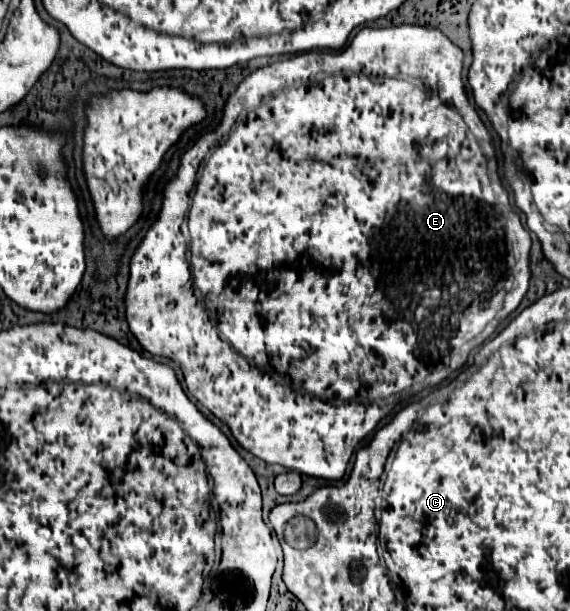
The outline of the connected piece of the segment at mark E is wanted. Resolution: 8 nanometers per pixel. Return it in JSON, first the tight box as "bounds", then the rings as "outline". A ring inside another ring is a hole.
{"bounds":[126,25,530,479],"outline":[[[400,25],[388,29],[364,27],[342,51],[336,53],[310,51],[278,61],[270,67],[258,69],[240,83],[236,93],[232,93],[226,109],[223,109],[223,118],[217,128],[202,134],[196,145],[182,155],[182,165],[178,175],[166,185],[160,217],[148,229],[144,241],[140,243],[130,263],[126,319],[130,331],[140,341],[140,345],[154,355],[174,361],[182,369],[186,387],[196,397],[196,401],[202,403],[214,417],[224,421],[232,437],[254,457],[266,463],[278,463],[282,467],[312,477],[342,479],[358,443],[370,431],[376,429],[380,419],[384,419],[394,409],[400,395],[406,391],[418,393],[428,385],[434,387],[440,381],[444,381],[452,371],[462,369],[468,361],[474,339],[478,337],[480,331],[484,331],[484,327],[488,327],[488,323],[492,323],[492,319],[496,319],[496,315],[504,307],[506,297],[512,297],[512,311],[514,311],[520,305],[522,297],[526,295],[528,281],[530,281],[530,235],[522,227],[518,215],[512,213],[510,205],[496,203],[496,195],[492,191],[486,171],[488,159],[482,147],[476,143],[480,137],[488,139],[482,121],[462,119],[462,115],[456,113],[468,105],[460,99],[466,97],[462,85],[462,63],[464,63],[462,49],[450,43],[448,37],[442,35],[438,29]],[[209,157],[196,183],[196,173]],[[194,185],[196,185],[196,193],[192,197],[192,207],[190,207],[190,193]],[[186,215],[192,235],[192,277],[196,279],[194,281],[196,289],[204,301],[198,301],[188,269],[188,247],[184,245],[182,229],[180,229]],[[418,269],[420,269],[420,333],[418,333],[418,319],[416,319]]]}

